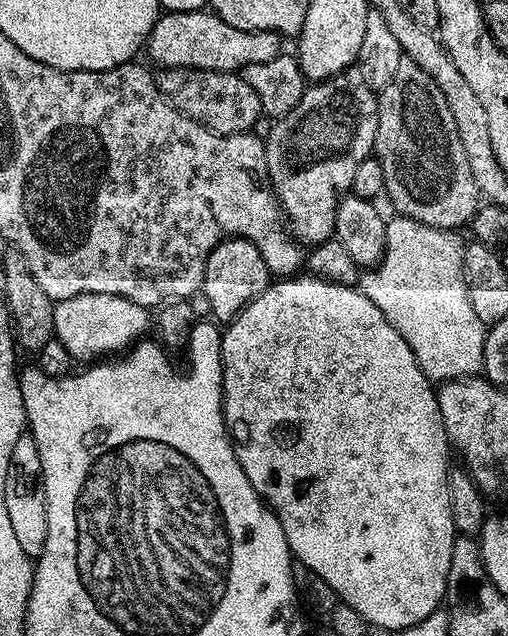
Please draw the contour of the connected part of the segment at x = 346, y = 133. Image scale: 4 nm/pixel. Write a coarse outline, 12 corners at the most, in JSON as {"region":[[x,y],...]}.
{"region":[[360,67],[310,84],[264,134],[289,232],[334,236],[373,153]]}

